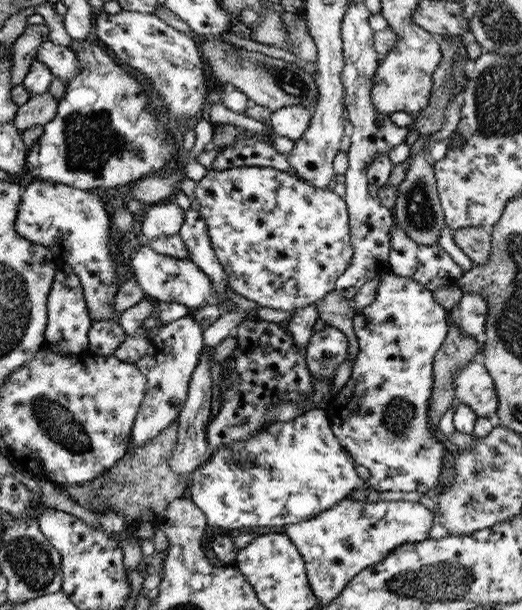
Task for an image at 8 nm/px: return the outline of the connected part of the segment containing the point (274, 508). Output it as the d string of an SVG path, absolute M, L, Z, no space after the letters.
M315 406L293 420L271 423L266 430L257 432L255 436L248 436L245 440L226 444L213 451L212 457L189 475L193 484L188 498L204 512L208 524L217 527L220 532L237 534L245 528L297 524L311 520L340 504L353 490L365 489L369 493L373 489L368 481L357 475L355 465L357 464L353 462L352 455L340 445L332 430L326 410Z

